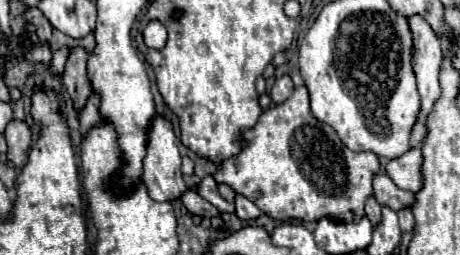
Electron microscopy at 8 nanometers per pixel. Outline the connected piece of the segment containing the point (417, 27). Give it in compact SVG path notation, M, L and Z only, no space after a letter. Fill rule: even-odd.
M412 16L410 20L410 30L412 30L412 38L414 38L414 48L412 48L412 68L416 74L416 84L418 84L418 94L422 98L422 108L418 114L418 120L412 128L412 136L410 136L410 148L420 146L426 140L428 134L428 126L426 120L434 108L434 104L440 100L442 90L440 90L440 66L442 66L442 46L440 46L440 38L432 32L432 28L428 26L426 20L422 20L420 16Z

